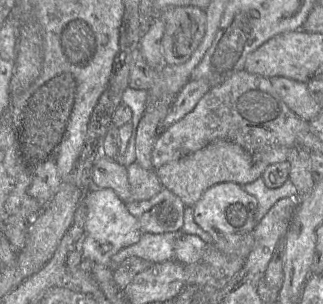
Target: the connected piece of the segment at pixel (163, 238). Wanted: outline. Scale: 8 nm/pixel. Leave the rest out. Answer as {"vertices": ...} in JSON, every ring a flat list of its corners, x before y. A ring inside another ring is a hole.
{"vertices":[[142,233,140,240,131,246,118,251,111,259,110,267,119,266,130,257,138,257,159,264,175,260,174,245,177,233]]}

